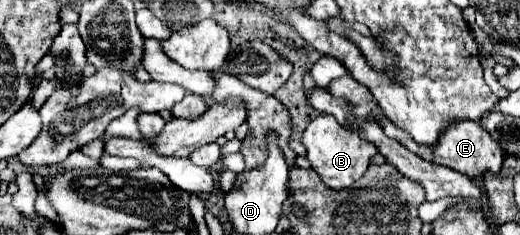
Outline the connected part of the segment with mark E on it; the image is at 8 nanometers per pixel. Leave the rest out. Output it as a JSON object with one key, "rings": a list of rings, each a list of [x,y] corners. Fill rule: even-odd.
{"rings":[[[380,109],[374,111],[374,115],[380,119],[380,123],[384,125],[384,131],[388,137],[400,141],[408,151],[416,153],[418,157],[426,159],[426,161],[432,161],[436,165],[444,165],[444,167],[450,167],[462,175],[468,175],[470,179],[478,179],[482,177],[486,171],[492,171],[492,173],[500,173],[500,167],[502,167],[502,147],[498,147],[498,143],[494,143],[494,139],[490,139],[490,133],[486,133],[486,129],[478,123],[478,121],[470,121],[470,119],[462,119],[458,123],[450,123],[450,127],[446,127],[446,131],[438,137],[438,143],[436,147],[424,147],[424,145],[418,145],[414,143],[414,139],[410,139],[410,135],[406,135],[406,131],[398,129],[398,127],[392,127],[390,121],[384,119],[384,115],[380,113]]]}

